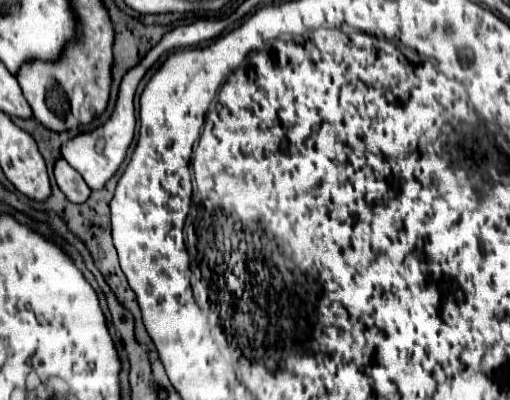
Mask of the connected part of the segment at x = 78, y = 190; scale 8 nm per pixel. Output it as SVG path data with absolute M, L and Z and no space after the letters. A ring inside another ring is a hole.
M59 158L53 166L53 174L57 180L57 186L61 188L61 192L71 200L71 202L85 202L91 194L89 186L85 184L85 180L81 178L79 172L75 172L65 158Z

